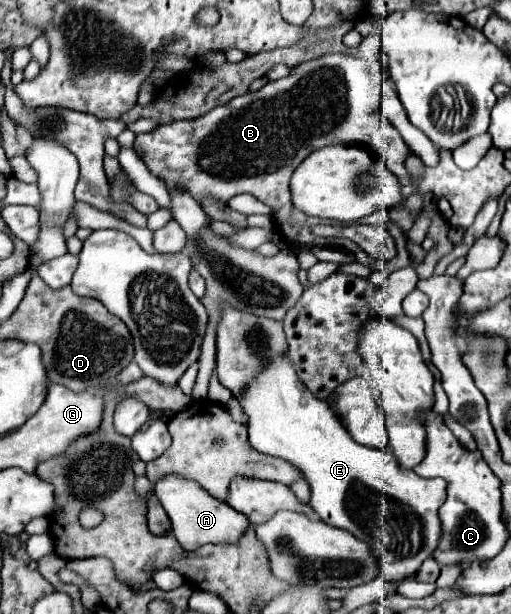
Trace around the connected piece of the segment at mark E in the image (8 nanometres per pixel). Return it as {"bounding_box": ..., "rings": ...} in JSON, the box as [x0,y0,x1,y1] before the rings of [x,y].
{"bounding_box":[239,356,447,582],"rings":[[[289,356],[277,358],[267,370],[263,370],[239,396],[241,408],[249,416],[249,444],[263,454],[279,456],[293,466],[297,466],[309,486],[311,500],[309,504],[319,514],[319,518],[335,528],[351,532],[355,538],[367,542],[373,548],[381,564],[383,578],[391,582],[401,582],[409,576],[415,576],[421,562],[433,556],[437,550],[437,538],[441,538],[439,508],[447,498],[445,480],[419,478],[413,470],[405,470],[397,464],[397,458],[389,450],[377,450],[357,444],[351,434],[345,430],[343,422],[329,408],[327,402],[317,400],[307,386],[297,378],[295,368]]]}

